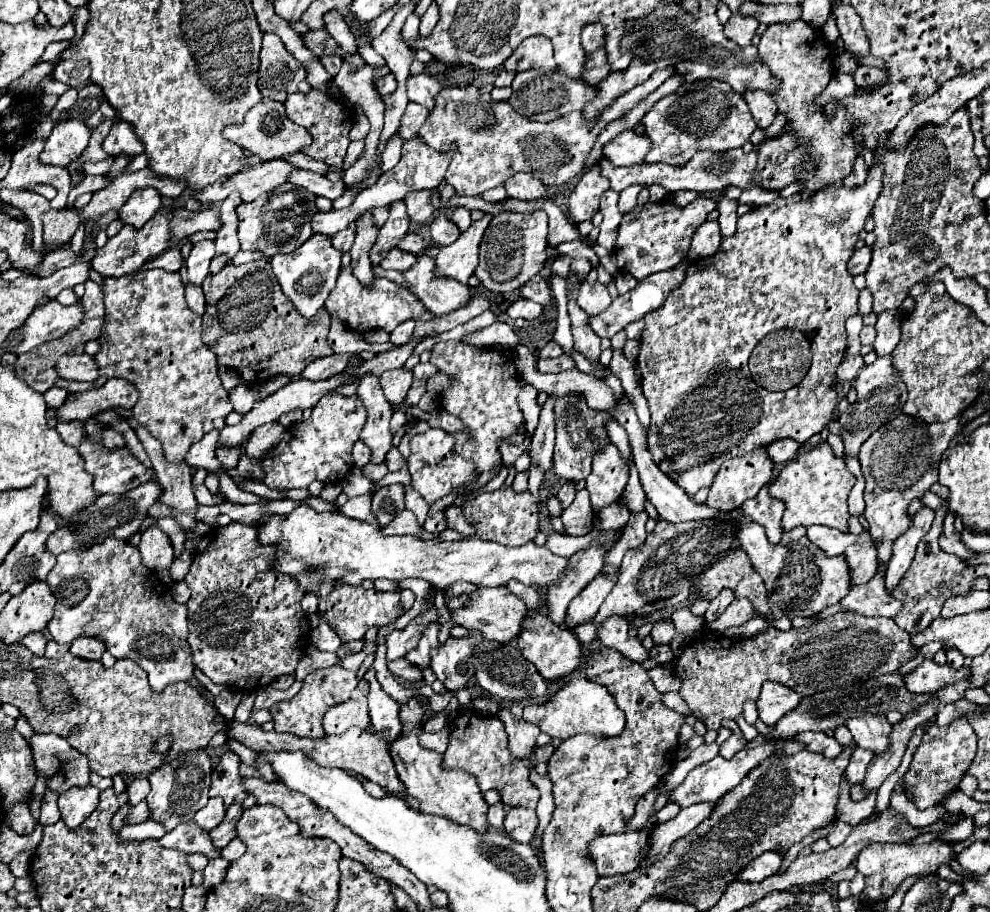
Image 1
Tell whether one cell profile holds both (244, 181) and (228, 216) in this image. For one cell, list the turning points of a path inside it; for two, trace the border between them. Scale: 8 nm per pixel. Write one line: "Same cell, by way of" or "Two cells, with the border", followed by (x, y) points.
Two cells, with the border (219, 204), (223, 203), (223, 200), (225, 200), (225, 198), (227, 198), (227, 196), (230, 196), (233, 192), (240, 194), (242, 202)

